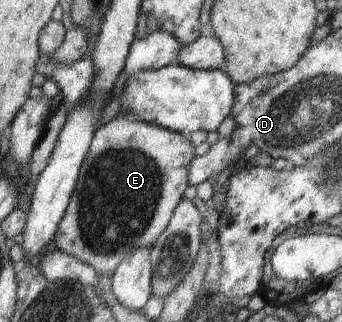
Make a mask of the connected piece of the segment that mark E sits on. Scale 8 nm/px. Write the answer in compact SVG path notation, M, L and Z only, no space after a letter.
M117 116L94 133L82 163L66 212L59 222L51 246L90 265L97 273L110 275L120 261L138 247L150 247L164 232L176 205L189 186L188 171L195 146L179 132Z

